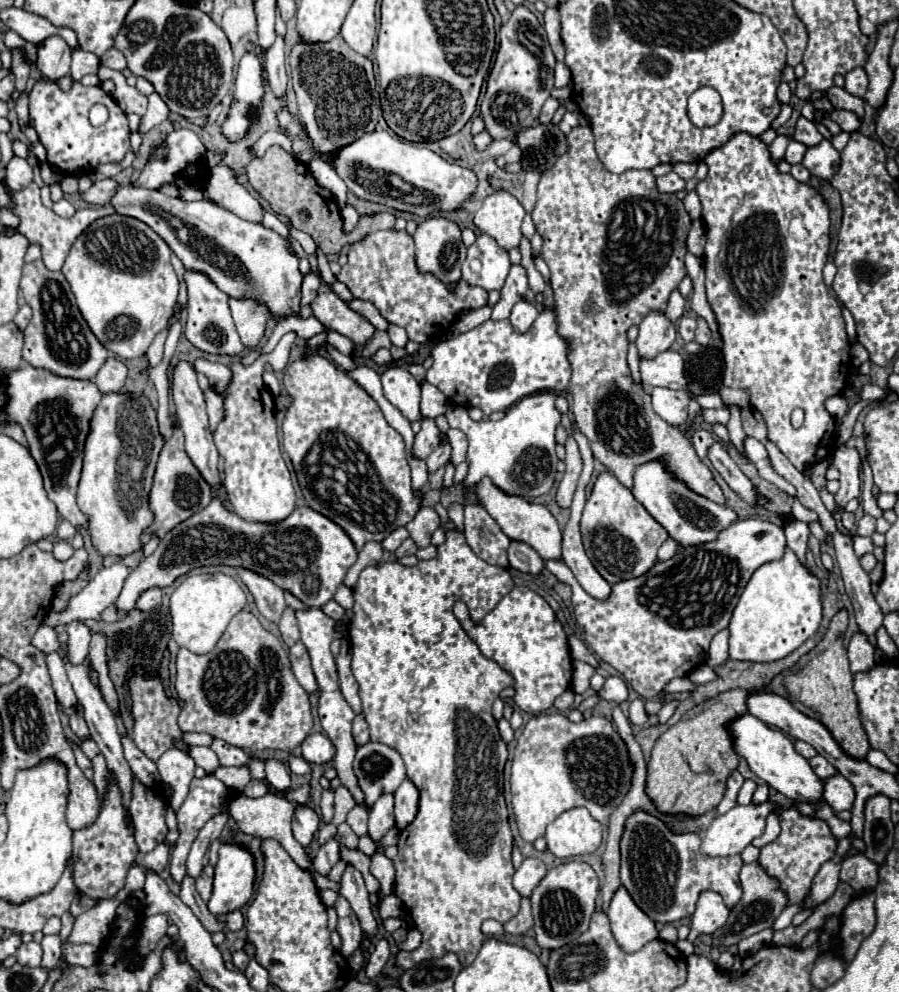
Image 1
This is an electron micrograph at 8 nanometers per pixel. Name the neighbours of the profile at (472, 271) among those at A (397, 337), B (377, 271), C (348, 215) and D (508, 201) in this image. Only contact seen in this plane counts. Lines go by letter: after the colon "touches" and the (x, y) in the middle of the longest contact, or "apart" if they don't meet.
A: apart
B: touches (475, 285)
C: apart
D: touches (494, 239)

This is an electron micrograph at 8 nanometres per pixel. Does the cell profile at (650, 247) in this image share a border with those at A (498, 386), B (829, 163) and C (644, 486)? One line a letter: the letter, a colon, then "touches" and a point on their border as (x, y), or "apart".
A: touches (570, 344)
B: apart
C: touches (677, 477)

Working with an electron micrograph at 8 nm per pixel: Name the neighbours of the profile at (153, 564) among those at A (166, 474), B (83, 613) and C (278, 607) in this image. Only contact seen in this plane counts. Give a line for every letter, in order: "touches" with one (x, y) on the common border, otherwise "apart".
A: touches (187, 518)
B: touches (122, 587)
C: touches (263, 577)

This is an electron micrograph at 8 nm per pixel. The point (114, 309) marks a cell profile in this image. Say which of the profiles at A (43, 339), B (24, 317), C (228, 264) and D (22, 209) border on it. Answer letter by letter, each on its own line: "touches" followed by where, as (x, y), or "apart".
A: touches (82, 315)
B: apart
C: touches (149, 227)
D: touches (81, 233)

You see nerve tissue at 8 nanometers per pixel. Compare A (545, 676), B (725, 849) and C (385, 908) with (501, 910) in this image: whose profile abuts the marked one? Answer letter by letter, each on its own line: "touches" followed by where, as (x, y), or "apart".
A: touches (477, 620)
B: apart
C: touches (401, 901)

